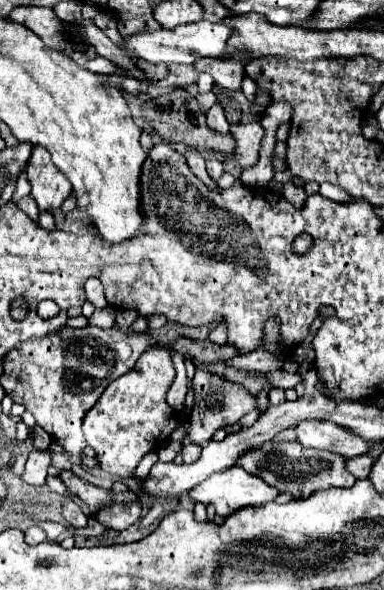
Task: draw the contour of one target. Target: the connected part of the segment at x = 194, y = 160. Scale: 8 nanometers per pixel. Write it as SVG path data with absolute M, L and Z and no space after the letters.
M188 150L186 154L186 162L188 162L188 166L190 166L190 170L208 186L208 188L212 188L212 192L222 192L222 188L218 188L216 186L216 182L208 176L208 172L206 172L206 160L202 158L202 154L200 152L196 152L196 150Z

